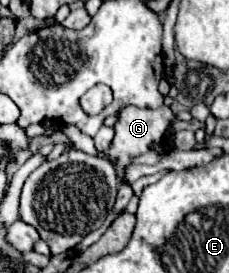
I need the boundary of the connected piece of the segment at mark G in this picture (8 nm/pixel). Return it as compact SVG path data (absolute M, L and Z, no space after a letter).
M124 106L120 112L118 112L118 120L114 124L114 130L116 130L116 136L108 148L108 156L110 160L114 162L114 168L116 168L116 174L118 174L118 198L116 198L116 204L114 204L114 210L120 214L124 212L128 200L134 196L134 190L128 182L124 182L124 170L132 164L132 158L136 156L142 156L146 154L148 150L152 150L156 144L162 144L162 138L164 138L164 132L170 124L170 120L174 118L172 110L168 106L160 106L156 110L150 110L150 108L136 108L136 106Z

